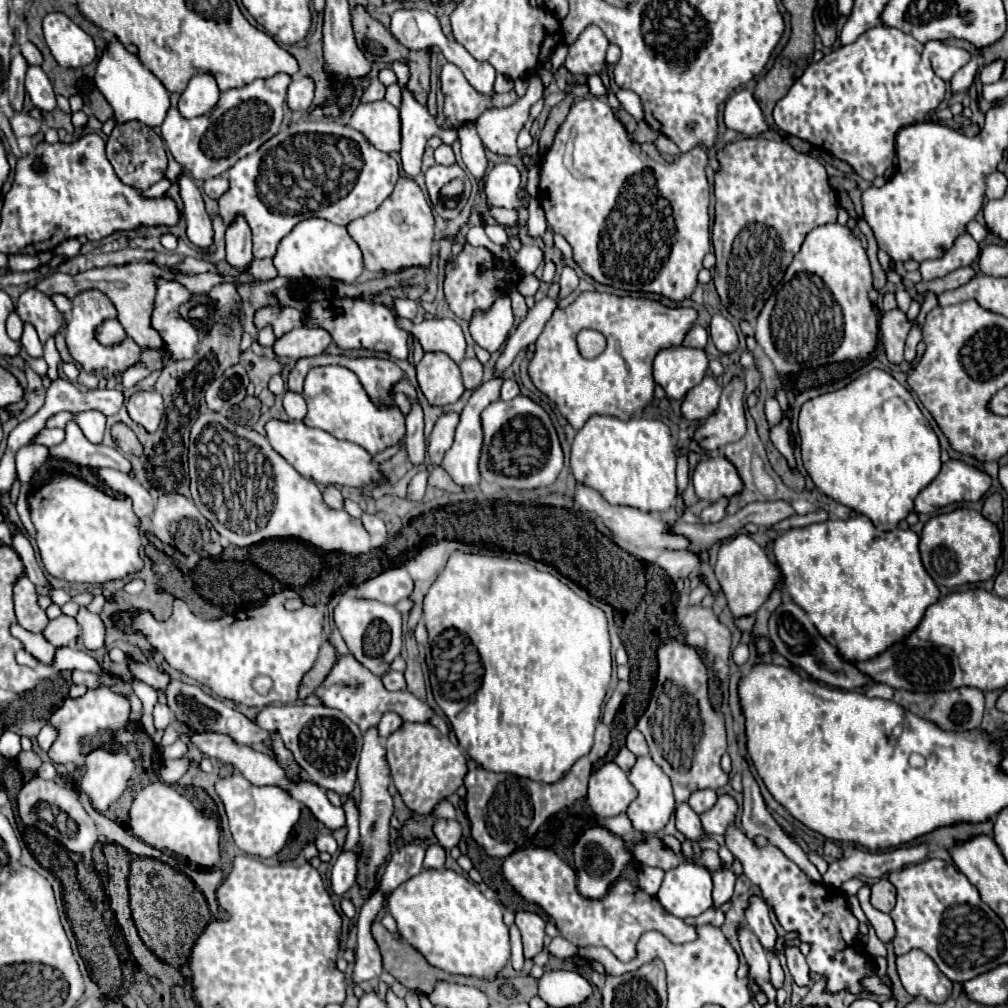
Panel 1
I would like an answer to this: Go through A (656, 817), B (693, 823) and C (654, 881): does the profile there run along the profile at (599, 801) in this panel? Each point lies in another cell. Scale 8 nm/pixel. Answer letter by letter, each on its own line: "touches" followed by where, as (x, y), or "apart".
A: touches (634, 789)
B: apart
C: apart

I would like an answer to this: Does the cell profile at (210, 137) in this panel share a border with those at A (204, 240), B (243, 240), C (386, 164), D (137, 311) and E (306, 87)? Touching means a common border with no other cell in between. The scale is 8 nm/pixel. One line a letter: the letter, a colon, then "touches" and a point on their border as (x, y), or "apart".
A: touches (191, 176)
B: apart
C: touches (253, 151)
D: apart
E: touches (286, 94)

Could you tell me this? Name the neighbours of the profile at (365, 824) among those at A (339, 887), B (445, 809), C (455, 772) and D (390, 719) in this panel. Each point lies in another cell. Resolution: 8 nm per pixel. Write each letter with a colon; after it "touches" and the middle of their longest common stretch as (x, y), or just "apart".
A: touches (357, 867)
B: apart
C: touches (387, 761)
D: touches (378, 735)

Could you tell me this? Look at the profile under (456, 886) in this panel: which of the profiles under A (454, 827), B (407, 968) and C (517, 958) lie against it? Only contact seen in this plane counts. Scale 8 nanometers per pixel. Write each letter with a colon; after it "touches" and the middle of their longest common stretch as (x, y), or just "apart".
A: apart
B: touches (413, 948)
C: touches (509, 944)

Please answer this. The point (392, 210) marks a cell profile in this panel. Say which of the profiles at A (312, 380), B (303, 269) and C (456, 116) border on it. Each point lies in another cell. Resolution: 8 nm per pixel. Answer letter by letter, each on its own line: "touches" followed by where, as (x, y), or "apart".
A: apart
B: touches (358, 247)
C: apart

